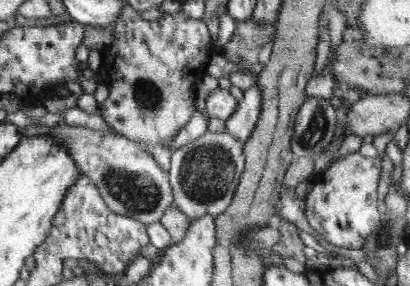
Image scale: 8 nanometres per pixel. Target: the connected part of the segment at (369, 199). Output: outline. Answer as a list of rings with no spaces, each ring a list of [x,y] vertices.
[[[356,151],[338,157],[329,169],[315,174],[314,179],[313,187],[305,199],[306,217],[310,223],[310,231],[337,247],[363,249],[365,237],[373,231],[375,225],[379,225],[379,215],[375,209],[375,205],[377,205],[375,187],[379,182],[379,165],[373,161],[373,157],[364,157]]]

